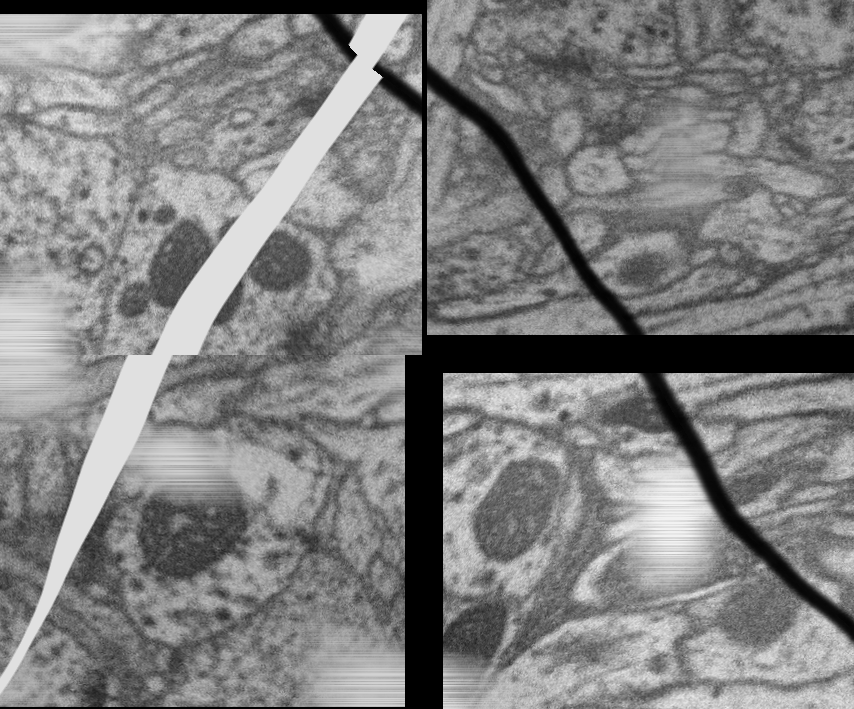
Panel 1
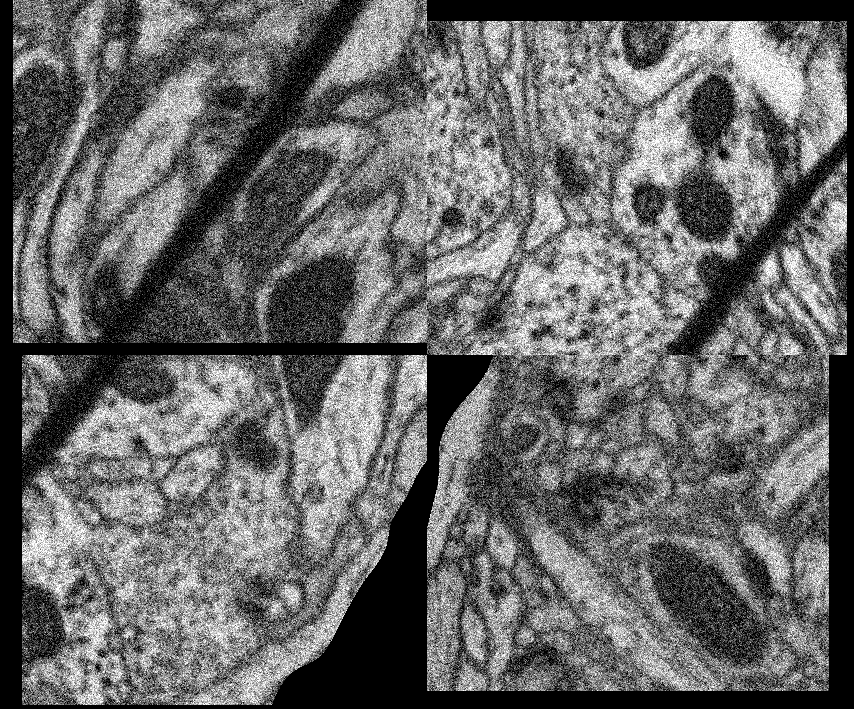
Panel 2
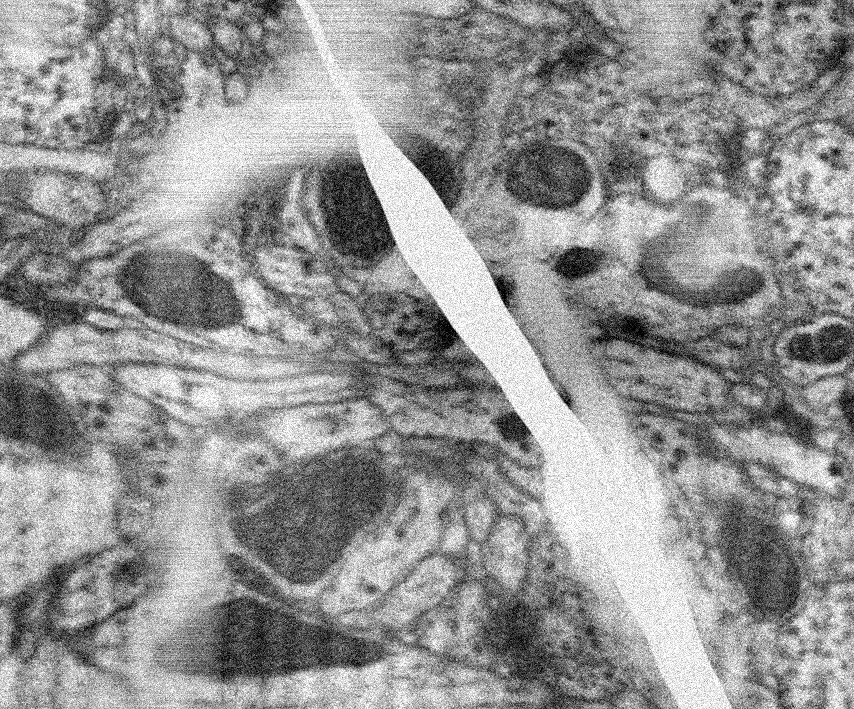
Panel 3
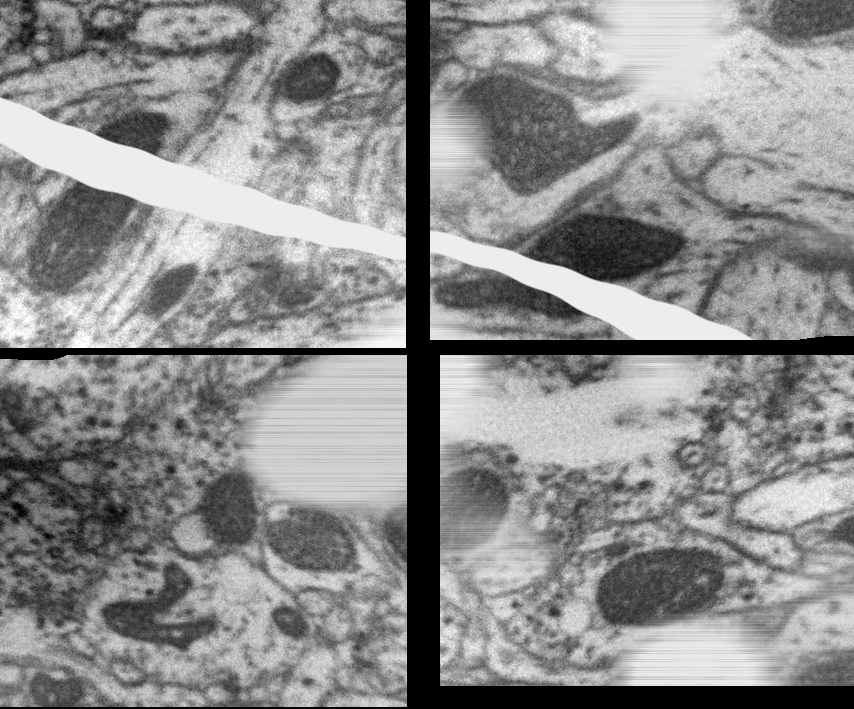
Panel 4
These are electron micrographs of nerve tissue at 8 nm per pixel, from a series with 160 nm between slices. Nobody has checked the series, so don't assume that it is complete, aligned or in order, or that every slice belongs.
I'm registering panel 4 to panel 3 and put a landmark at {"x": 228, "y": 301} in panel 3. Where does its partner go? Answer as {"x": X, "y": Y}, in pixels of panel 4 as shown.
{"x": 603, "y": 594}

